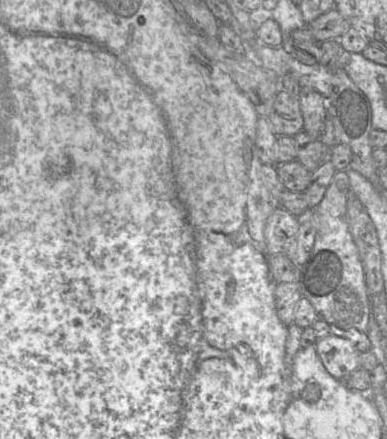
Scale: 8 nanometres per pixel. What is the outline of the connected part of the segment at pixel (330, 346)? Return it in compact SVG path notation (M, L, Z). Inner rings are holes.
M329 334L318 339L315 347L325 369L337 380L345 379L360 367L360 352L346 338Z

